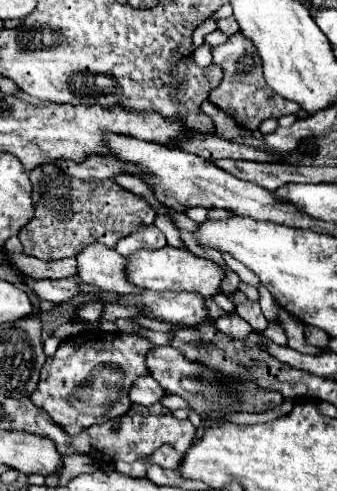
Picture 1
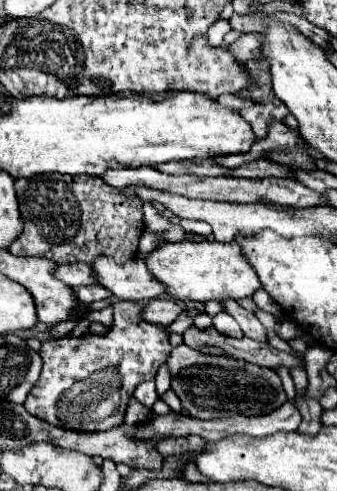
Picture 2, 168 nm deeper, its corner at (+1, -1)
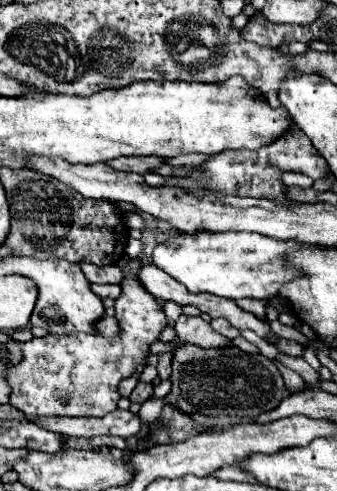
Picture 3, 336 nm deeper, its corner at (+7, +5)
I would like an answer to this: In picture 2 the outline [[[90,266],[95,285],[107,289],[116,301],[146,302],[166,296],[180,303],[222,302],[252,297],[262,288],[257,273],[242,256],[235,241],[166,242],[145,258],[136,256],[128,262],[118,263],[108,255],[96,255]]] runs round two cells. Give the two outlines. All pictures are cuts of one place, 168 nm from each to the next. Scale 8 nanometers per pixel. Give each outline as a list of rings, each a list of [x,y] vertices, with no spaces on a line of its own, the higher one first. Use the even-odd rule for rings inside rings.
[[[206,239],[195,243],[190,241],[166,242],[156,247],[144,258],[147,269],[165,287],[165,296],[180,303],[193,301],[205,303],[209,300],[222,302],[226,299],[239,300],[252,297],[261,289],[259,277],[242,256],[235,241],[223,243],[208,242]]]
[[[96,255],[90,262],[95,285],[107,289],[116,301],[149,301],[165,296],[165,287],[152,277],[144,258],[118,263],[108,255]]]

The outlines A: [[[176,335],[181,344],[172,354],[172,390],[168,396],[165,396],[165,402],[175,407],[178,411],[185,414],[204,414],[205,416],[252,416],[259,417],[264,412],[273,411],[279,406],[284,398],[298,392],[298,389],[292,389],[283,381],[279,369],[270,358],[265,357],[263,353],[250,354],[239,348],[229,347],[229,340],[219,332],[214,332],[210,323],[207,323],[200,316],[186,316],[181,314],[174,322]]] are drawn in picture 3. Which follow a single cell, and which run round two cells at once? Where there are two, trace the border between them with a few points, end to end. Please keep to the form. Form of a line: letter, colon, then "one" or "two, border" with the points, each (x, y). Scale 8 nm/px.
A: two, border (181, 344), (184, 342), (193, 343), (206, 348), (228, 346)

